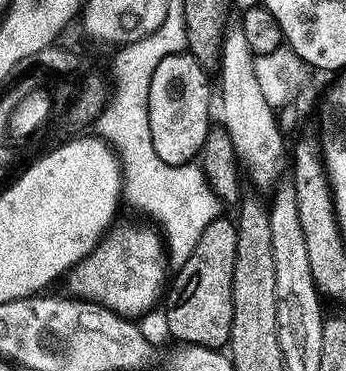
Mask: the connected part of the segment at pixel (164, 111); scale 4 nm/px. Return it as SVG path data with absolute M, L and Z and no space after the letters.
M184 51L177 54L171 54L167 58L163 59L158 64L157 69L153 73L152 83L149 84L149 97L148 97L148 115L149 115L149 130L152 132L153 148L157 151L157 155L161 157L167 164L171 165L190 165L200 156L203 144L206 141L206 135L209 130L211 121L211 93L213 97L213 89L207 86L207 77L209 77L208 70L204 69L199 64L198 59L192 57L190 52Z

